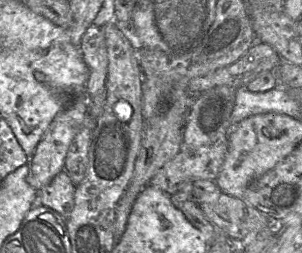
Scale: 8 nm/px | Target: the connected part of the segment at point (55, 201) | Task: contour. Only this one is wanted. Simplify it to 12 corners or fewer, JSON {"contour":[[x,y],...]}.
{"contour":[[65,170],[38,192],[38,202],[65,220],[75,185]]}

